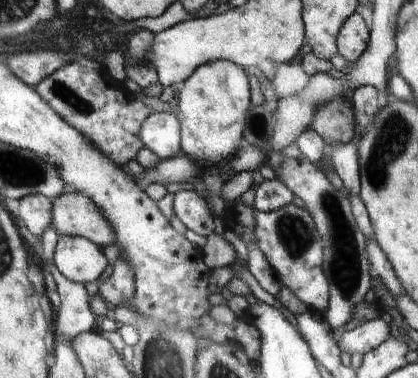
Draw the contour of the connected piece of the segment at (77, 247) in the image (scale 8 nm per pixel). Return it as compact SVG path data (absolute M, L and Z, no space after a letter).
M73 235L59 238L55 262L69 280L81 284L97 283L107 268L107 260L96 242Z

